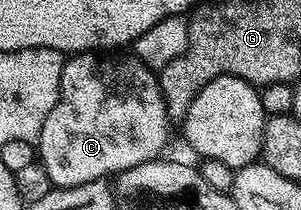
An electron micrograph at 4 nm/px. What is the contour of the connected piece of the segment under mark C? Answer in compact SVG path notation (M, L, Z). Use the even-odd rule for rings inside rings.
M84 52L81 54L72 54L64 61L59 99L57 100L57 104L53 104L53 108L45 116L45 124L41 128L37 143L37 161L40 166L45 168L52 187L62 188L64 186L80 186L81 184L98 182L106 179L108 177L106 174L118 176L124 170L140 166L146 162L156 161L162 155L159 153L167 146L167 125L169 125L169 119L167 117L167 109L165 108L165 100L161 96L161 88L159 87L156 71L150 70L138 56L128 54L127 52Z

